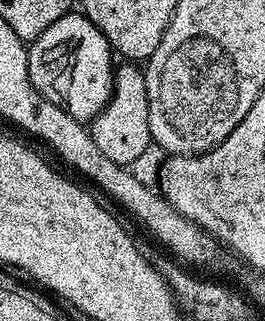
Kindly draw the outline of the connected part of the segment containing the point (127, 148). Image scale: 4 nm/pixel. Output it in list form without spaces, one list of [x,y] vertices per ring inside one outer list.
[[[125,62],[113,73],[113,92],[105,109],[91,122],[95,146],[111,158],[111,162],[126,166],[135,162],[152,141],[147,114],[147,82],[144,71],[136,63]]]

